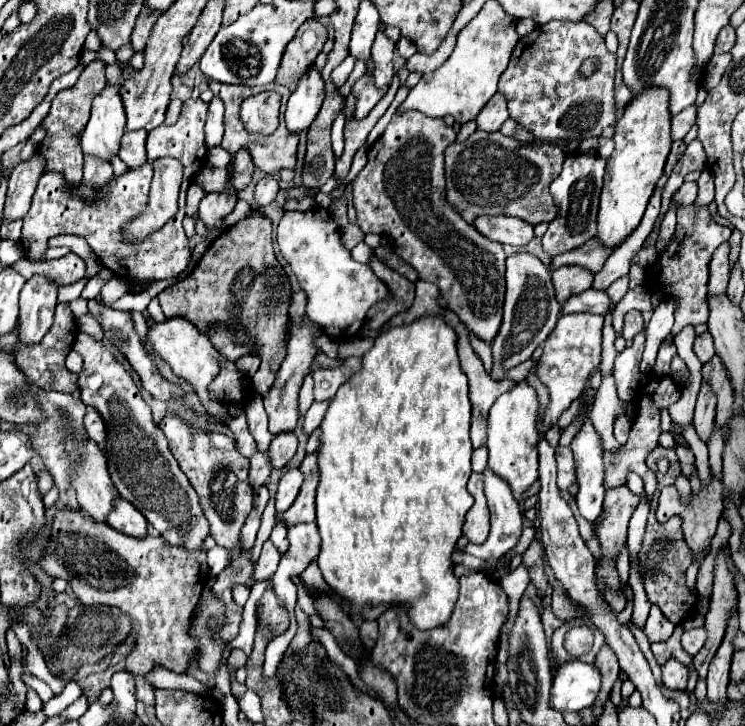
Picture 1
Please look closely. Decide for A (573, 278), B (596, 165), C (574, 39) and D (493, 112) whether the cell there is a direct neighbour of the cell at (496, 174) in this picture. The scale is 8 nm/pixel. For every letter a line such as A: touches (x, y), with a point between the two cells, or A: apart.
A: apart
B: touches (550, 190)
C: touches (546, 142)
D: touches (487, 131)

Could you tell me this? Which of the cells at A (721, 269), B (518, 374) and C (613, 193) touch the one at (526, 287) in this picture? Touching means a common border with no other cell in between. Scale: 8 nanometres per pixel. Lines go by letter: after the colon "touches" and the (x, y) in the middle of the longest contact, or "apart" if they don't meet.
A: apart
B: touches (514, 366)
C: apart

